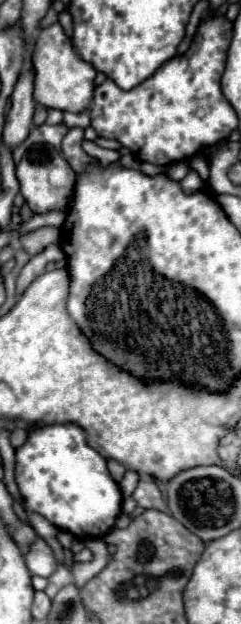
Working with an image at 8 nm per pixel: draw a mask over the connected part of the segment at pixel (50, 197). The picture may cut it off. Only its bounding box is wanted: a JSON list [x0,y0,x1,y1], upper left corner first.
[17,145,75,213]

